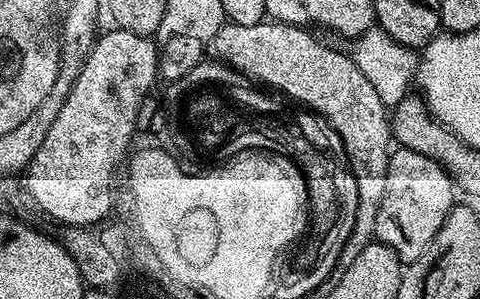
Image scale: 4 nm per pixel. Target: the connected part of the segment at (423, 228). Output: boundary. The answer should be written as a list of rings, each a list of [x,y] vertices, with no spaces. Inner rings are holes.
[[[410,146],[396,147],[385,178],[385,198],[377,212],[375,240],[392,248],[404,262],[421,258],[433,238],[437,238],[437,230],[441,230],[451,209],[456,207],[455,192],[456,185],[443,165],[425,154],[415,153]]]

